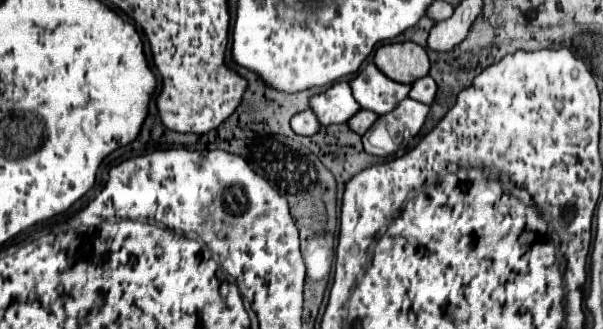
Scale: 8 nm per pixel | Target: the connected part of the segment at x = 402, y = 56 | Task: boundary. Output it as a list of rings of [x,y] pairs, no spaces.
[[[406,41],[382,45],[374,55],[374,65],[392,81],[412,85],[414,81],[428,75],[426,49]]]

